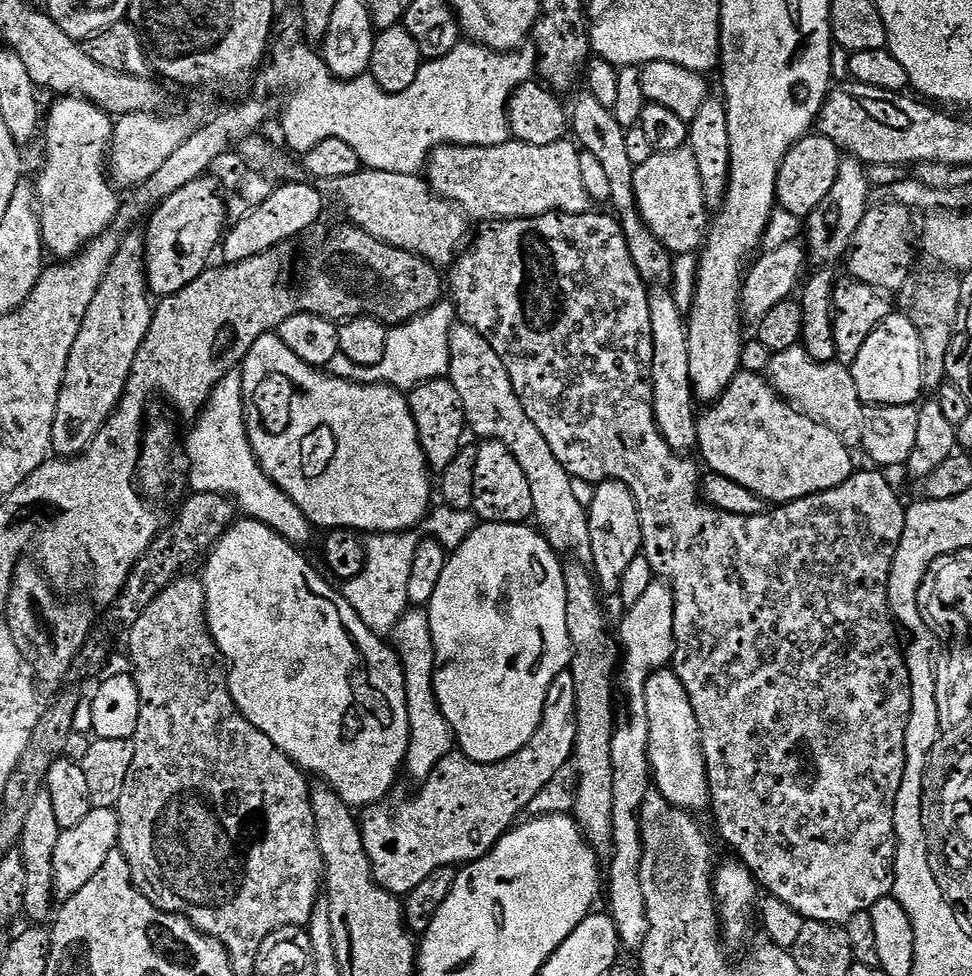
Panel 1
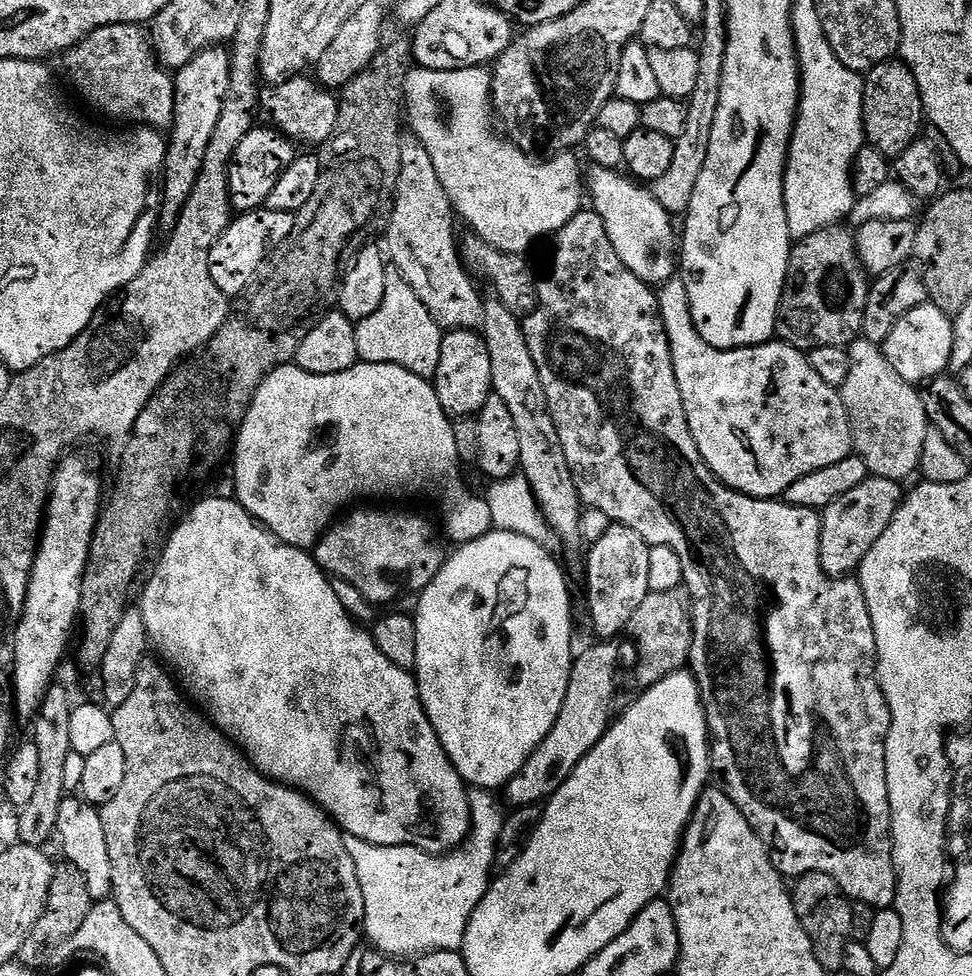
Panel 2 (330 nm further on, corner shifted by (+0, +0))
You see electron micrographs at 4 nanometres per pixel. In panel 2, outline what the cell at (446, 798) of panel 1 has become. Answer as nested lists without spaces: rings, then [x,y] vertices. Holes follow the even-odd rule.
[[[600,640],[595,643],[590,645],[581,656],[579,653],[575,657],[570,674],[570,686],[566,690],[562,710],[558,714],[550,734],[546,734],[546,738],[536,747],[534,754],[530,754],[530,758],[522,766],[522,770],[518,770],[518,774],[514,774],[514,778],[510,778],[510,782],[505,784],[502,789],[503,795],[508,795],[513,809],[525,808],[531,804],[543,805],[551,800],[552,795],[562,786],[562,782],[566,782],[566,778],[570,778],[570,774],[574,774],[578,762],[582,762],[582,758],[586,758],[586,754],[590,754],[590,750],[594,750],[594,746],[598,746],[598,742],[608,733],[609,727],[613,723],[612,703],[616,700],[616,667],[620,664],[619,643],[616,640]]]

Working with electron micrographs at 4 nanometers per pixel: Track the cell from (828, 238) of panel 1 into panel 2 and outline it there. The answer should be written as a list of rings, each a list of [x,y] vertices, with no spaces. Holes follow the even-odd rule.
[[[893,58],[874,66],[864,76],[864,134],[871,147],[882,150],[889,158],[901,156],[914,141],[921,139],[920,127],[925,127],[926,117],[922,94],[914,74],[903,60]]]

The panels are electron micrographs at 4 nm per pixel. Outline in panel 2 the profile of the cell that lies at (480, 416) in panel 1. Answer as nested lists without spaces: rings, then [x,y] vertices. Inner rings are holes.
[[[404,138],[400,142],[400,177],[396,187],[396,201],[392,207],[392,217],[386,229],[388,244],[392,247],[390,252],[391,263],[406,278],[410,290],[418,294],[418,302],[430,310],[430,318],[441,330],[454,328],[479,329],[484,323],[484,301],[476,289],[477,281],[473,279],[467,268],[464,267],[463,259],[458,247],[458,236],[456,240],[456,224],[454,209],[442,182],[438,178],[438,170],[434,170],[434,162],[430,162],[430,154],[426,154],[426,146],[415,138]]]

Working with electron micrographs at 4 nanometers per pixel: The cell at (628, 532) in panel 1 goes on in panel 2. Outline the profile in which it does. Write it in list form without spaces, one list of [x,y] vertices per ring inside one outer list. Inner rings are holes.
[[[609,523],[606,534],[598,538],[588,551],[588,610],[592,618],[592,628],[600,640],[616,640],[619,632],[627,629],[630,618],[634,618],[638,606],[647,598],[650,586],[650,545],[644,541],[638,530],[630,530],[625,524]]]

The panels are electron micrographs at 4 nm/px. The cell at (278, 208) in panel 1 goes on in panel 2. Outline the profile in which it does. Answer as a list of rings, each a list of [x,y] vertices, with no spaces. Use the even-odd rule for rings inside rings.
[[[267,206],[239,213],[222,238],[214,242],[214,250],[210,250],[210,278],[214,278],[214,286],[218,286],[218,290],[222,290],[226,297],[241,296],[249,284],[261,275],[273,253],[291,240],[295,225],[295,212],[270,210]]]

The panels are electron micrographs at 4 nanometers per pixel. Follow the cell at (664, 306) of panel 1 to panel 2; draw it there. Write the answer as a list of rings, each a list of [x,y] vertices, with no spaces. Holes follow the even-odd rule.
[[[592,166],[589,169],[586,172],[586,188],[590,200],[592,196],[590,208],[602,218],[610,246],[614,246],[614,254],[618,254],[626,270],[644,284],[665,284],[678,272],[678,232],[672,229],[673,217],[643,183],[614,168]]]

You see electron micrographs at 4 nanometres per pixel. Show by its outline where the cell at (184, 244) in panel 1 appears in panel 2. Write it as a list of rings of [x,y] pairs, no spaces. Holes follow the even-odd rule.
[[[254,126],[242,142],[238,142],[238,150],[234,150],[234,158],[228,165],[228,189],[232,195],[232,207],[237,213],[252,212],[255,208],[267,205],[270,190],[278,186],[278,178],[296,160],[298,148],[287,136],[280,135],[274,128]]]

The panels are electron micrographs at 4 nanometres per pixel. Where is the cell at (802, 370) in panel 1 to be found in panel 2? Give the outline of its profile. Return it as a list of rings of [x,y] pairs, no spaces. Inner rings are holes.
[[[862,336],[847,349],[850,371],[840,393],[843,405],[846,406],[848,420],[851,422],[853,451],[862,457],[869,475],[907,481],[906,478],[912,474],[914,476],[919,469],[922,445],[930,427],[923,395],[894,370],[881,345],[874,344]]]

